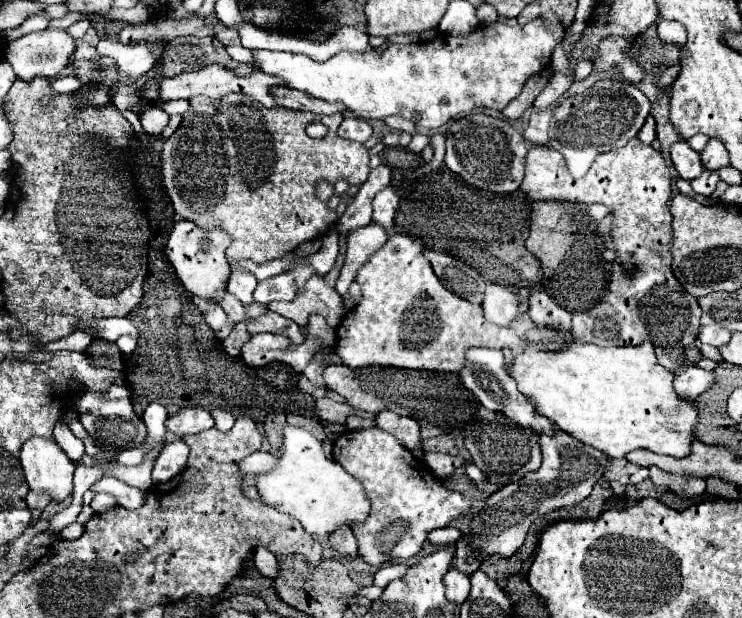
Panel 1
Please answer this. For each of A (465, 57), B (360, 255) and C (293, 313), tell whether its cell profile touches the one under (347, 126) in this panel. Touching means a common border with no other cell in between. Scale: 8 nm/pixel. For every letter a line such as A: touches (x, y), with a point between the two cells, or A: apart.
A: touches (358, 116)
B: apart
C: apart

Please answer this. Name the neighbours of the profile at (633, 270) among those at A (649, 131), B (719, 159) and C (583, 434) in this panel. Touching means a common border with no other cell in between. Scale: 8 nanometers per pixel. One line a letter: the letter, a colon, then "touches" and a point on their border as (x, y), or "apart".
A: touches (643, 142)
B: apart
C: touches (631, 345)

